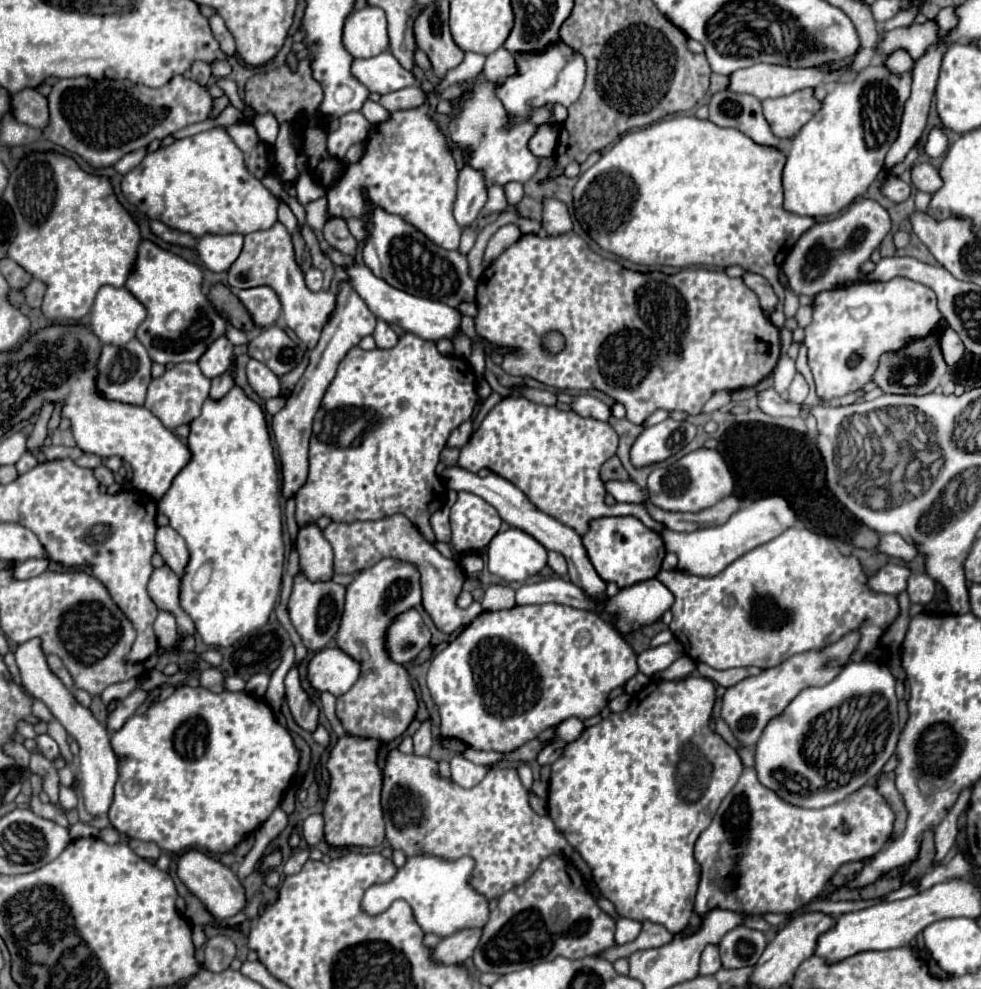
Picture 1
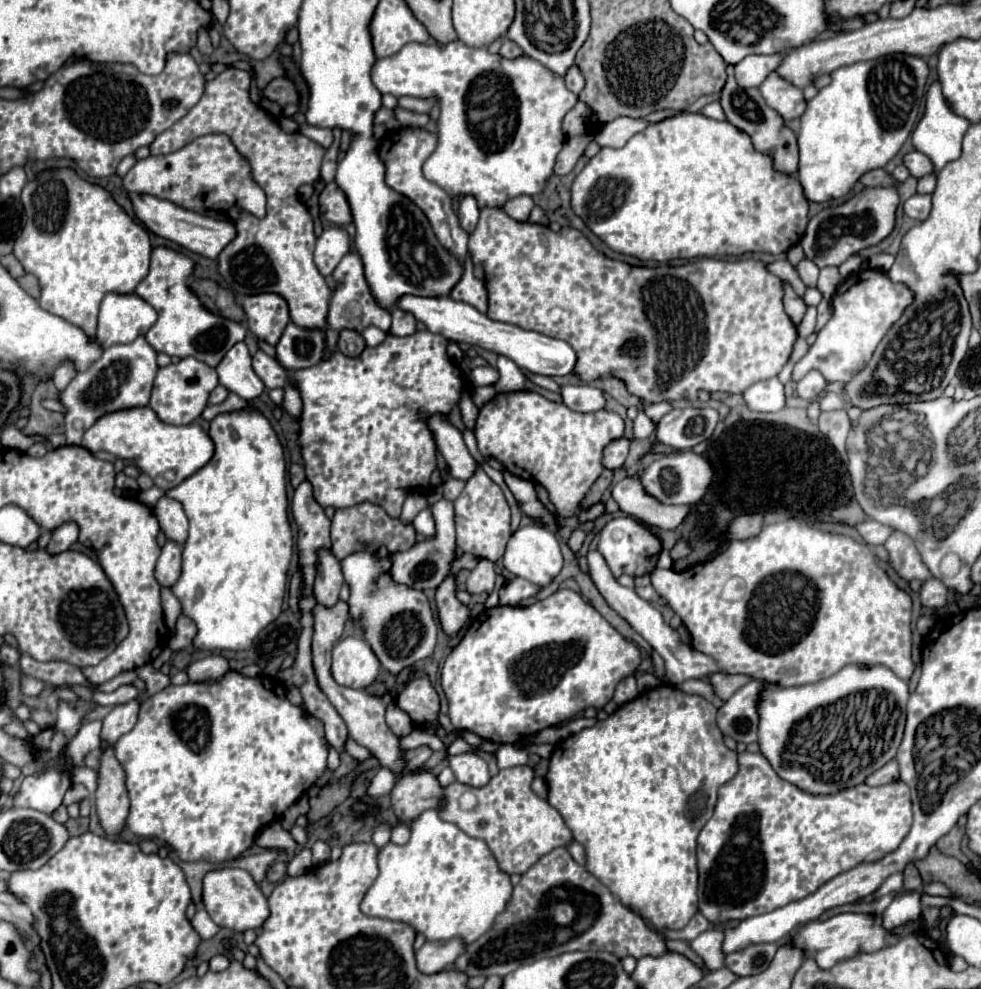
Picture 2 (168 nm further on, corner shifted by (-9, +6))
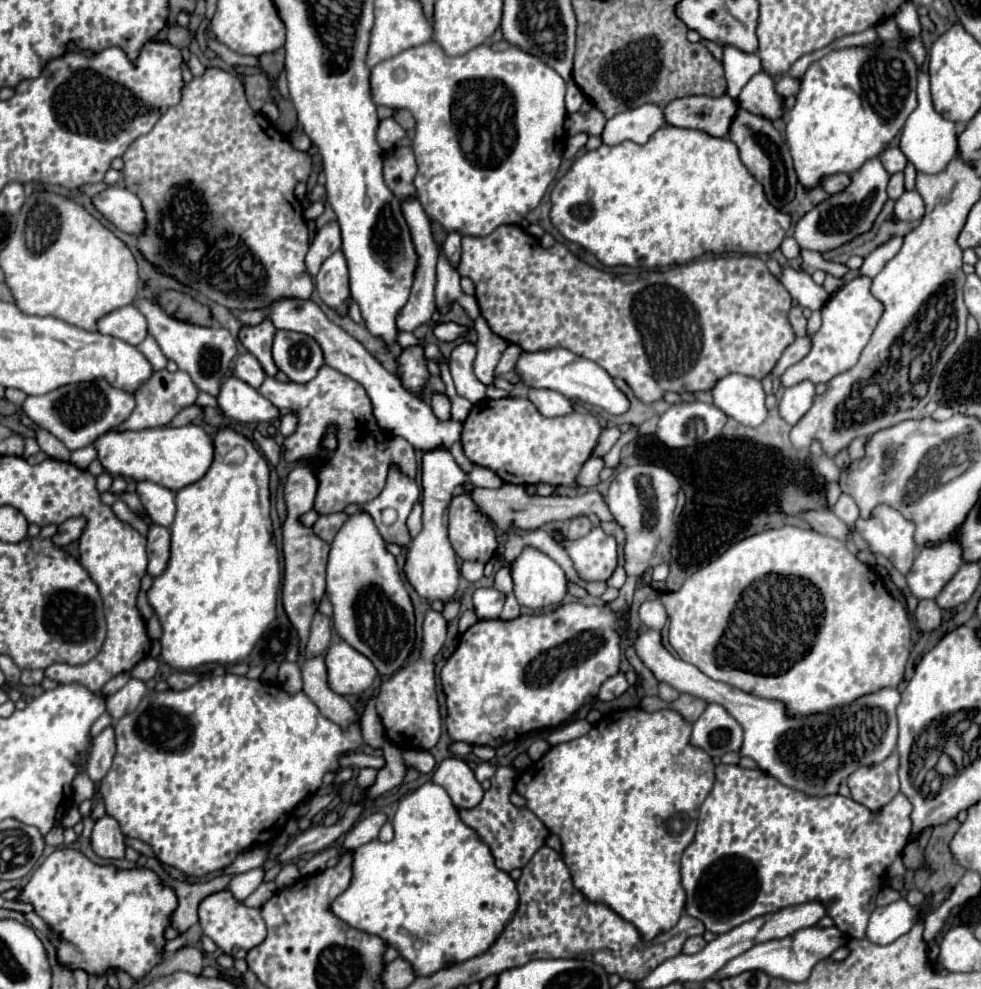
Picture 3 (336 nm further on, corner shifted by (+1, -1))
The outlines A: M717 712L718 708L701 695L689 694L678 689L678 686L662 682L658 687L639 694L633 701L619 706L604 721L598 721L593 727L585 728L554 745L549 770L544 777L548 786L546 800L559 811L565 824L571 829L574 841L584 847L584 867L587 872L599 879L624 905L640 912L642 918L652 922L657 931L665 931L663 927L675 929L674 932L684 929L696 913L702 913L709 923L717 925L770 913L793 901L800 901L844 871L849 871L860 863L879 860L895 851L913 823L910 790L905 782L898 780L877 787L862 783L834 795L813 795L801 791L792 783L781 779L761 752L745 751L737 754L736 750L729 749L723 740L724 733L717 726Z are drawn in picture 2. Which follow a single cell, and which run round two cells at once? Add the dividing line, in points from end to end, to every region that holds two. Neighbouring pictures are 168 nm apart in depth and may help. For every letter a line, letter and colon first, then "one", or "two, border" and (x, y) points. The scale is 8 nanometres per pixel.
A: two, border (738, 754), (738, 771), (718, 789), (711, 816), (700, 829), (696, 839), (699, 912)

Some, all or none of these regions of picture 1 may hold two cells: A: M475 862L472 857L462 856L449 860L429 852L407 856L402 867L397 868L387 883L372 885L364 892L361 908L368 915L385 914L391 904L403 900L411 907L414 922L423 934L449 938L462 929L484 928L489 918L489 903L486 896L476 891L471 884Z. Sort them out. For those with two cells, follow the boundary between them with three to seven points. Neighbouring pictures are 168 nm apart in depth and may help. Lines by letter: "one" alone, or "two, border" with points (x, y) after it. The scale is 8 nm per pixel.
A: one

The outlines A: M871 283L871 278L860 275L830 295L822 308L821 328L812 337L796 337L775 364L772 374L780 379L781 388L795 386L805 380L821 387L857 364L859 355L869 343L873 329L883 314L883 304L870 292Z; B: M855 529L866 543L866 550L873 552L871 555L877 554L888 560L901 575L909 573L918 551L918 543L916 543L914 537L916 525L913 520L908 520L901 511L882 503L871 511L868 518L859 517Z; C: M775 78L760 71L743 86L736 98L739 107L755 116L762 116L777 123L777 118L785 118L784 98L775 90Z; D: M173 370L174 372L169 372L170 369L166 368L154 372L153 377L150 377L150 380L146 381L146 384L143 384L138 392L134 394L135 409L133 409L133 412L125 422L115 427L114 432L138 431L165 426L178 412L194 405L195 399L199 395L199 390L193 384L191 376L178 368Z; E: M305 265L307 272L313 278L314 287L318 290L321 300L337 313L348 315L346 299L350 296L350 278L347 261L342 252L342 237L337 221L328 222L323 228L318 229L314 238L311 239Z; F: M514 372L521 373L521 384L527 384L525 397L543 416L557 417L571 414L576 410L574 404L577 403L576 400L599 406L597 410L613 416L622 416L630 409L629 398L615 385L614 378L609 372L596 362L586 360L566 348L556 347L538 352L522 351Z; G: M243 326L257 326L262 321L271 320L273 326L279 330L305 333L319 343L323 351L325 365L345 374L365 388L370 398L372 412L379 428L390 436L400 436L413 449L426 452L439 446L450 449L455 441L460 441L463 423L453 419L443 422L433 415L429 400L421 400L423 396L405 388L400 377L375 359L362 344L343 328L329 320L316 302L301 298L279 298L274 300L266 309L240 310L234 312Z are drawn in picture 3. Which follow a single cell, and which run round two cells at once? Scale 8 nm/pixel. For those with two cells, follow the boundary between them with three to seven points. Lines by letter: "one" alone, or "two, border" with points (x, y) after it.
A: two, border (811, 337), (811, 345), (808, 352), (793, 363), (780, 378)
B: one
C: one
D: one
E: two, border (341, 249), (339, 248), (334, 251), (320, 265), (313, 278)
F: two, border (527, 389), (530, 387), (554, 389), (574, 402)
G: one

